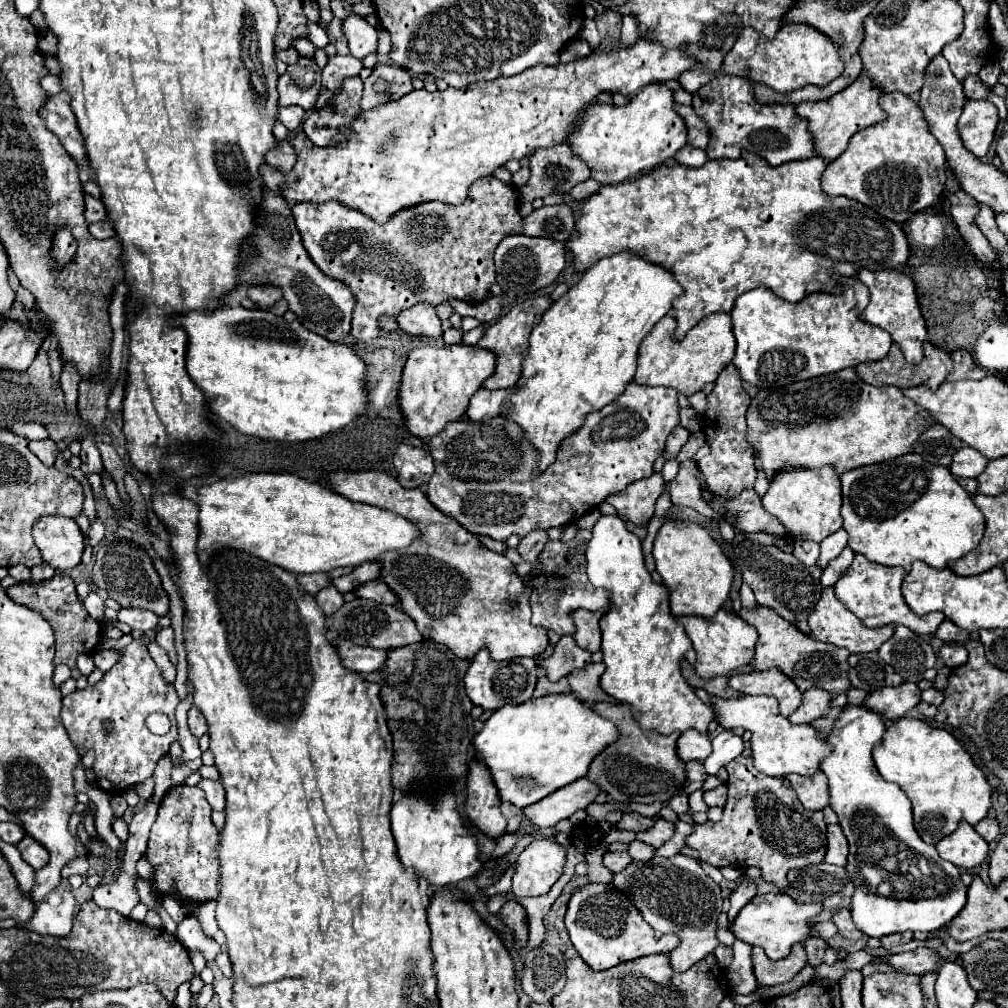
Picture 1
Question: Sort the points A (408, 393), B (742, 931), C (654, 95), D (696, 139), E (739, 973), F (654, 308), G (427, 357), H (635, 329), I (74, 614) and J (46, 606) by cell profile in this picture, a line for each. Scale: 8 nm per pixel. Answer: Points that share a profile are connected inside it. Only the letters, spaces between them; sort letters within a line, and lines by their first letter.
A G
B
C
D
E
F H
I J

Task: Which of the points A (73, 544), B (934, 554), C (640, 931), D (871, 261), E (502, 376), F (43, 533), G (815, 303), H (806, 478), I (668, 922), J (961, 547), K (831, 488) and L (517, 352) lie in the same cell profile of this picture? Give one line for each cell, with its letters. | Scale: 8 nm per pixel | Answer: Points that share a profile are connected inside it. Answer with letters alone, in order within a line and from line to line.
A F
B J
C
D
E L
G
H K
I

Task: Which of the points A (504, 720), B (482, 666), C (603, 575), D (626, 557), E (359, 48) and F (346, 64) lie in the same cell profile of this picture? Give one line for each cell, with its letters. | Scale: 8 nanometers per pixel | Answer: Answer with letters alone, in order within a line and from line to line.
A
B
C D
E
F

